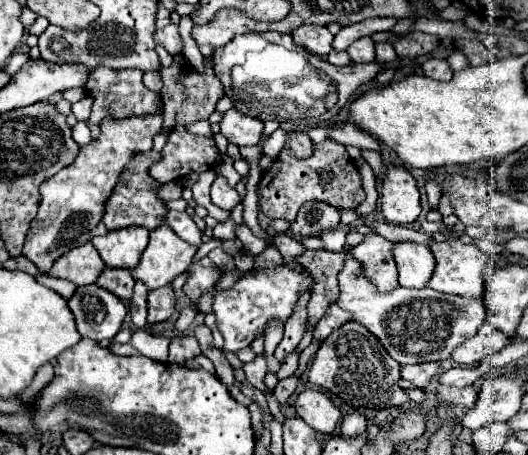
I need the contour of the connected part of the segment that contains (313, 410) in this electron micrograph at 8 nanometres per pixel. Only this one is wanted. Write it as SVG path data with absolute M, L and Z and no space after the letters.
M303 390L295 402L297 416L303 418L315 432L333 434L341 422L341 412L319 390Z

